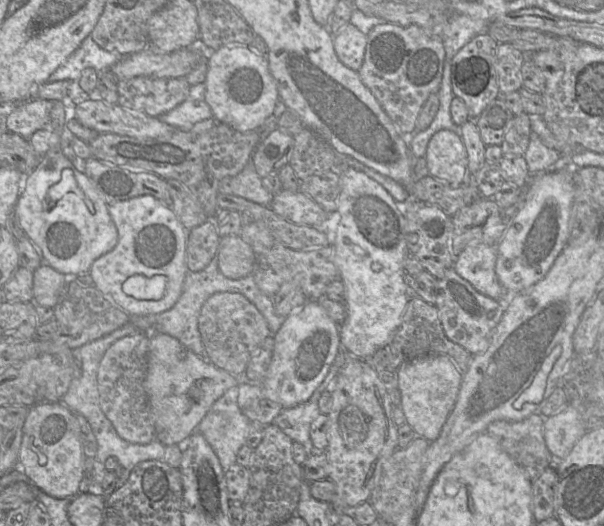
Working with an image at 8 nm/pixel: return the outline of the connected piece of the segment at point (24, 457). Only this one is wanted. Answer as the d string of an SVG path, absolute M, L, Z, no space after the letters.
M62 401L30 407L23 423L23 436L18 455L18 468L37 490L55 499L79 493L84 479L85 456L78 420Z

